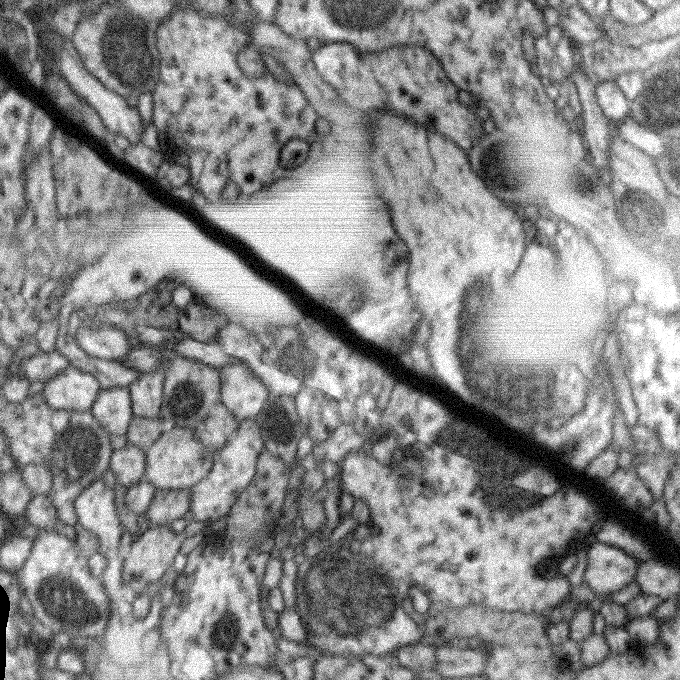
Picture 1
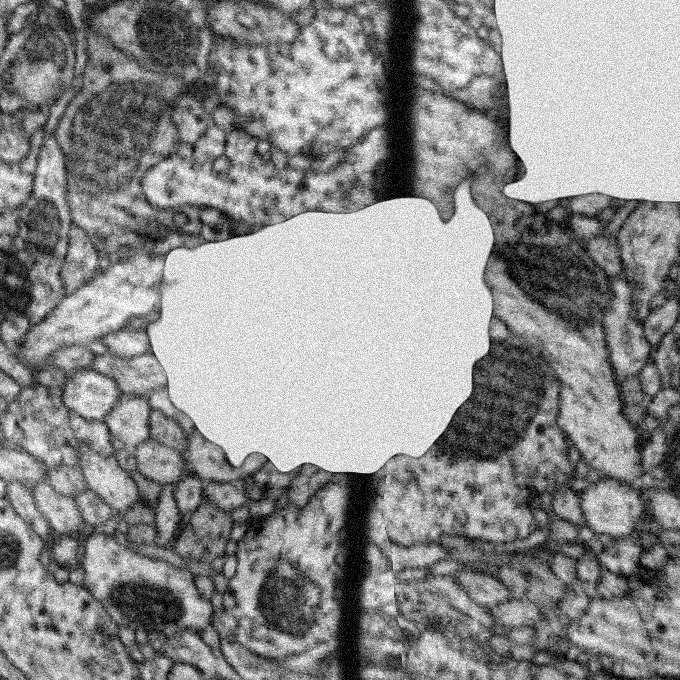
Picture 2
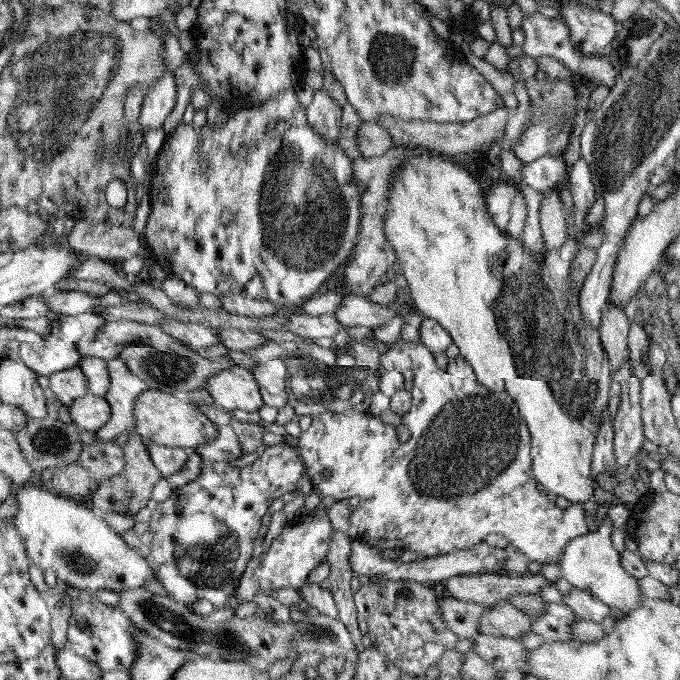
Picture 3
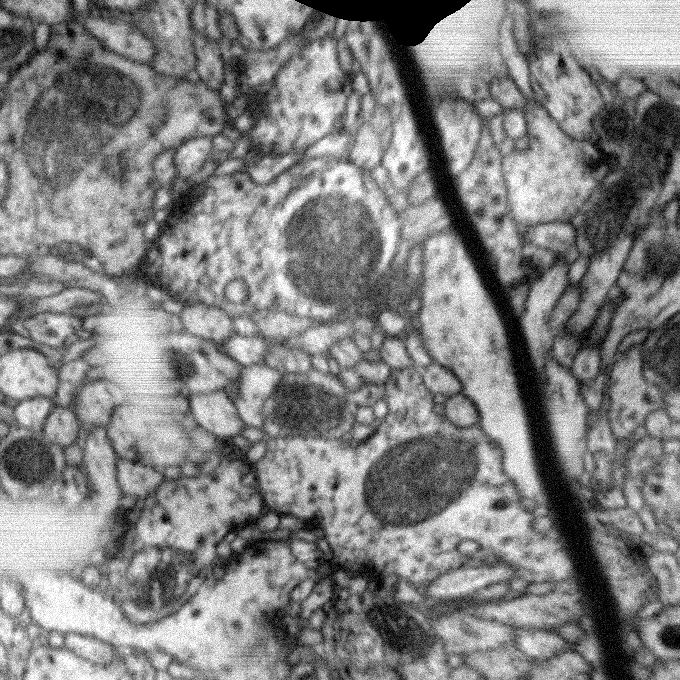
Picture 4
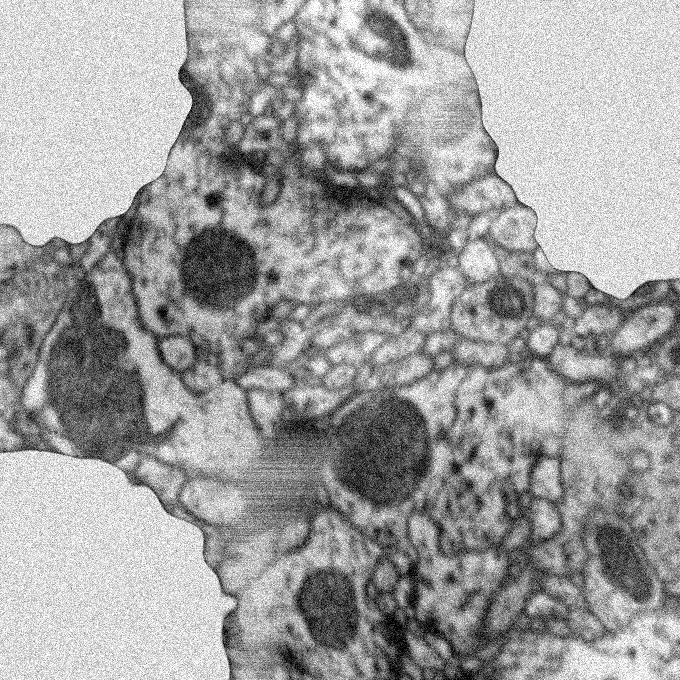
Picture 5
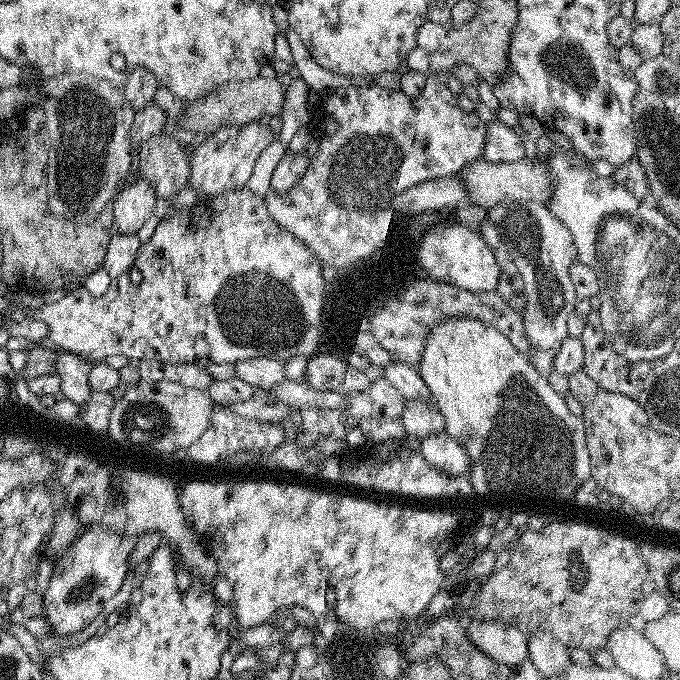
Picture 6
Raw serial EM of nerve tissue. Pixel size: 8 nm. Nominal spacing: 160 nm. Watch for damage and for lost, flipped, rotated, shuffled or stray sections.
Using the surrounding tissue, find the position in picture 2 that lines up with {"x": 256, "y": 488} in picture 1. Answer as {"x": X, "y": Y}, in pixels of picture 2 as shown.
{"x": 308, "y": 479}

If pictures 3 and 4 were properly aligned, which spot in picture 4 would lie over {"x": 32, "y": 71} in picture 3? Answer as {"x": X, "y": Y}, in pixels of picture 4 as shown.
{"x": 45, "y": 92}

